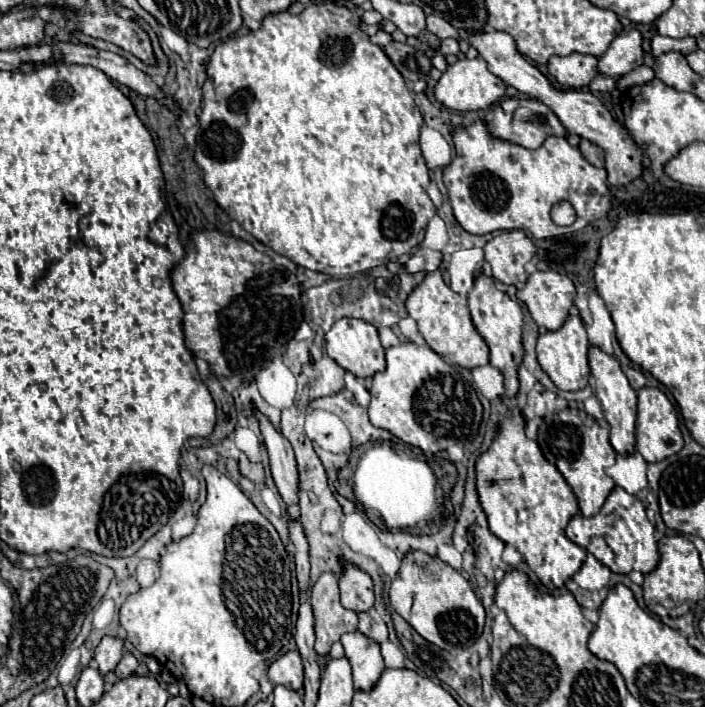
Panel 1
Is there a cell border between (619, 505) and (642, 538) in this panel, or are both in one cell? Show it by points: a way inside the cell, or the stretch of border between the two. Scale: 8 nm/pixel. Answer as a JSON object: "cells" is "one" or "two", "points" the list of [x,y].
{"cells":"one","points":[[623,512]]}

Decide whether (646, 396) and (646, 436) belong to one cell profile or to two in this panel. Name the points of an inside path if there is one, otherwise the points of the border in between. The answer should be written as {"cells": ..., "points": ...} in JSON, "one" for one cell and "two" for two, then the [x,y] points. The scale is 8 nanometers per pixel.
{"cells":"one","points":[[643,438]]}

